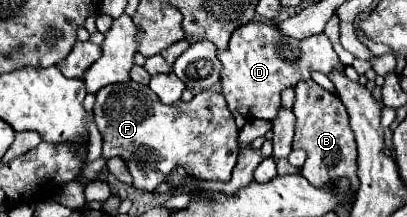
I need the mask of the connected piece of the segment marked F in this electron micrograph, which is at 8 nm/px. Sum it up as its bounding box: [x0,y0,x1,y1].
[93,80,237,192]

